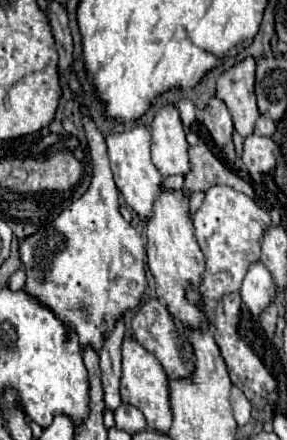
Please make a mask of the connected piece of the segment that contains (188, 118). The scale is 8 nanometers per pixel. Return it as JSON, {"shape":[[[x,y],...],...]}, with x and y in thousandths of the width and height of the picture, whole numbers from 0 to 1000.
{"shape":[[[631,225],[617,245],[641,286],[662,289],[683,273],[676,236],[659,225]]]}

